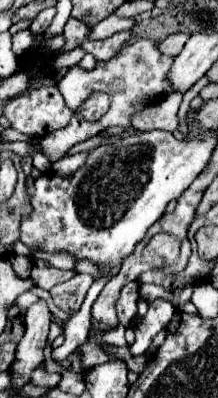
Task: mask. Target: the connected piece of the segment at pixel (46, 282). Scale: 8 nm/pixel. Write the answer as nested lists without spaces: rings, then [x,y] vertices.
[[[34,260],[34,264],[32,264],[32,276],[30,276],[30,278],[34,280],[36,286],[40,286],[40,288],[44,288],[44,290],[50,290],[54,284],[66,282],[66,280],[70,280],[74,274],[76,274],[76,270],[64,272],[64,270],[58,270],[58,268],[46,264],[44,260]]]

